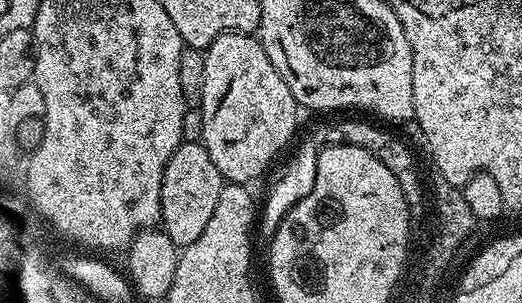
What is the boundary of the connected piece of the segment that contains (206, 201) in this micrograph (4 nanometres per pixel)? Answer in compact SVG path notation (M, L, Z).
M184 141L173 151L169 163L165 167L165 175L161 179L161 229L169 235L169 239L176 247L194 243L200 237L201 231L213 219L213 210L217 207L217 199L221 199L221 191L225 182L221 171L217 171L217 163L209 159L209 151L198 141Z

